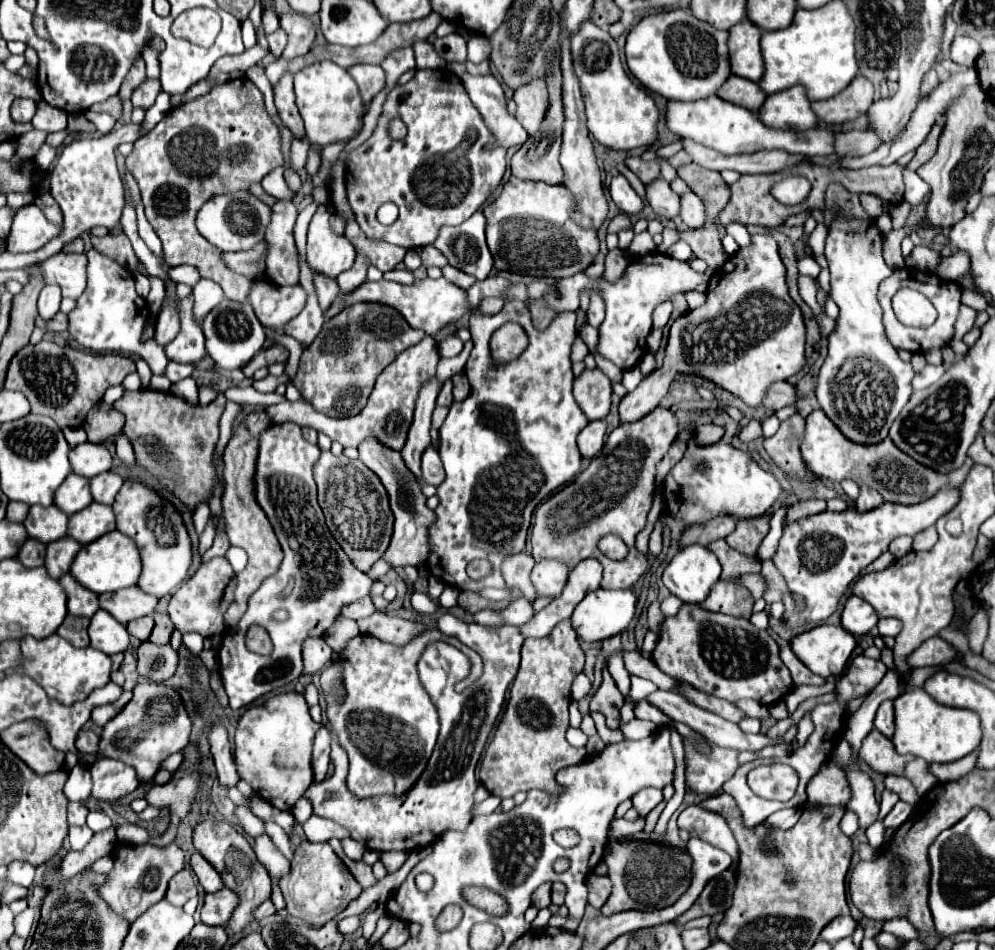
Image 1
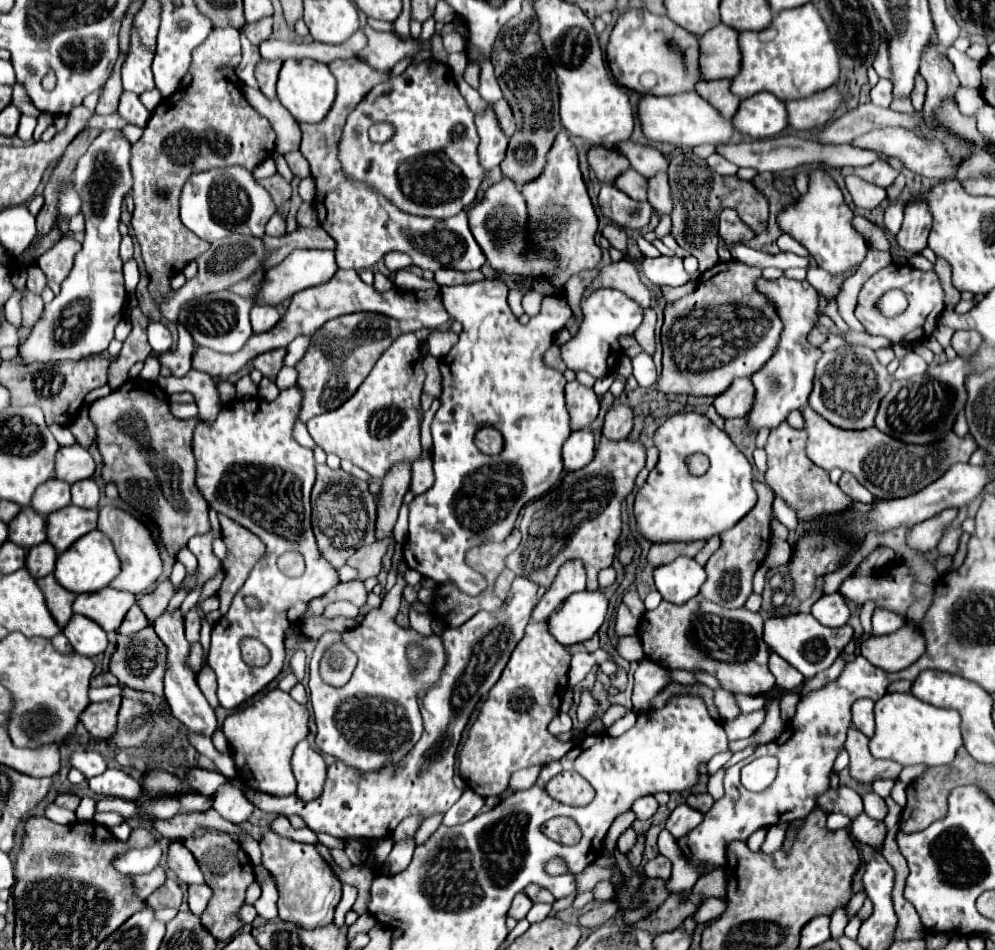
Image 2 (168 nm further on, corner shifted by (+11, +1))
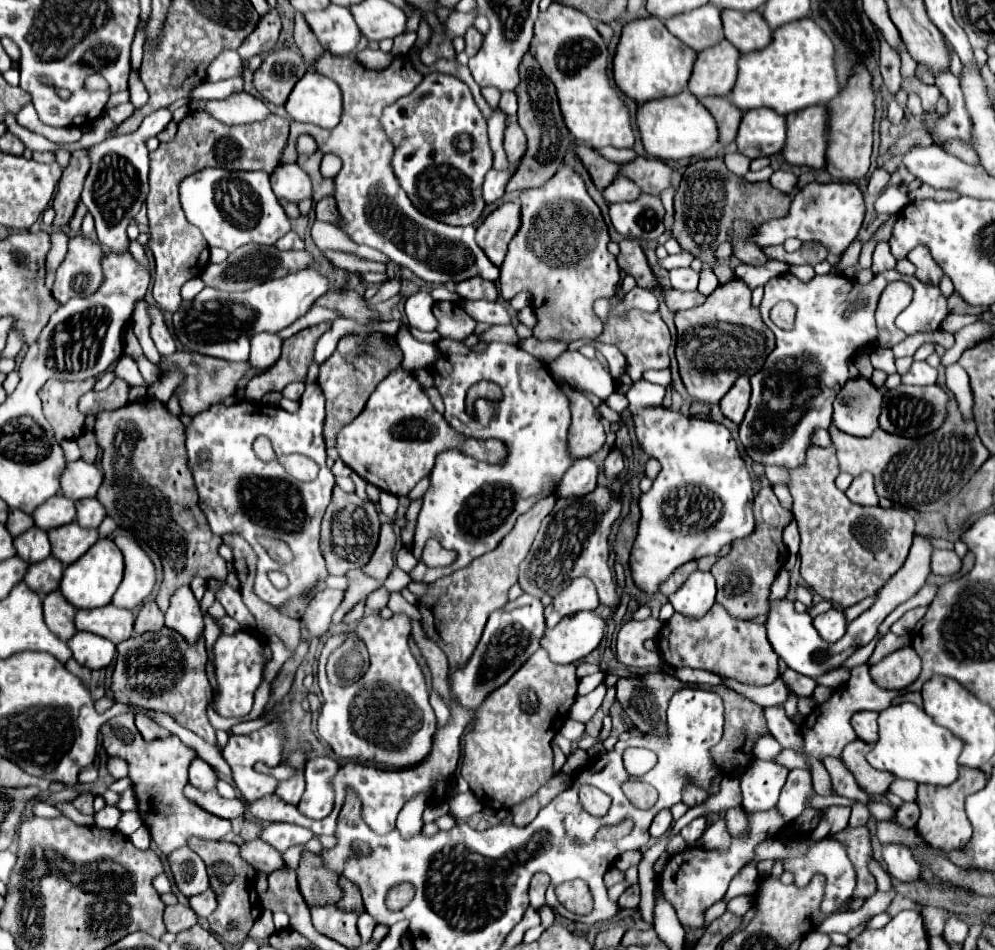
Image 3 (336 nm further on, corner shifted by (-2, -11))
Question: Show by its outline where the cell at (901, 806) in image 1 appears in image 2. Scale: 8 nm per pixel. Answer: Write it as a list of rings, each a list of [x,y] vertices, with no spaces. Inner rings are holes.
[[[870,791],[870,793],[866,793],[862,797],[862,801],[864,801],[864,809],[866,809],[868,817],[872,817],[876,821],[882,821],[886,817],[888,807],[886,807],[886,803],[884,803],[884,799],[880,795],[876,795],[874,791]]]

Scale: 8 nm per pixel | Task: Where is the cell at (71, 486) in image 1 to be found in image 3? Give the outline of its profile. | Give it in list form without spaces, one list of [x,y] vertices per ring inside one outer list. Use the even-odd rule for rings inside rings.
[[[63,493],[53,495],[51,499],[47,499],[47,503],[39,505],[39,507],[33,511],[35,525],[37,525],[39,529],[43,529],[43,531],[49,531],[49,529],[67,525],[67,523],[75,521],[75,515],[77,515],[75,501],[67,499]]]

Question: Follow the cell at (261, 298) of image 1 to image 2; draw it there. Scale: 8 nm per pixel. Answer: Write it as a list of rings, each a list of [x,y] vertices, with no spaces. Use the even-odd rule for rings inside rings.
[[[254,307],[250,313],[250,319],[252,319],[254,333],[266,333],[278,323],[280,313],[276,307]]]

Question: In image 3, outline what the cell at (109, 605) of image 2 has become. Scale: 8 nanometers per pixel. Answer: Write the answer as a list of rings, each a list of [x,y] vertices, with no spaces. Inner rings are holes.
[[[115,605],[81,609],[75,615],[77,631],[89,631],[105,639],[119,639],[119,643],[133,635],[133,623],[135,623],[133,611]]]

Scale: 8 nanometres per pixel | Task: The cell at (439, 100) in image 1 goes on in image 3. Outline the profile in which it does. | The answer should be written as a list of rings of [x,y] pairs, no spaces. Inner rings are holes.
[[[431,71],[415,87],[415,91],[391,103],[379,121],[383,131],[387,131],[387,137],[395,143],[391,167],[415,209],[423,211],[423,215],[431,219],[455,227],[475,223],[485,209],[483,177],[493,165],[493,153],[487,141],[487,121],[481,115],[469,87],[453,75]]]

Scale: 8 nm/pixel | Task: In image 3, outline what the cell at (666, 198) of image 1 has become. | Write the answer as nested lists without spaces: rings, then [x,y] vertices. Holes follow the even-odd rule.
[[[619,177],[619,179],[615,179],[607,189],[605,189],[605,199],[609,201],[609,203],[619,203],[619,201],[635,201],[635,199],[639,199],[639,195],[641,195],[641,191],[639,191],[639,187],[631,181],[631,179],[627,179],[627,177]]]

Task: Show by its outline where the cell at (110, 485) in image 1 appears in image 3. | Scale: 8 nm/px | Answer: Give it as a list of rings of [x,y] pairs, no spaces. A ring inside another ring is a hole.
[[[95,497],[81,499],[75,505],[77,505],[77,523],[83,527],[99,527],[107,515],[105,507]]]

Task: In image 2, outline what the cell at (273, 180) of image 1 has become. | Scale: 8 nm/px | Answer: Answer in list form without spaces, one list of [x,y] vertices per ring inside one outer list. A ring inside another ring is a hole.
[[[268,157],[268,159],[262,161],[258,167],[254,167],[252,173],[254,173],[256,179],[264,179],[264,177],[270,177],[270,175],[276,173],[276,165],[274,165],[274,161]]]

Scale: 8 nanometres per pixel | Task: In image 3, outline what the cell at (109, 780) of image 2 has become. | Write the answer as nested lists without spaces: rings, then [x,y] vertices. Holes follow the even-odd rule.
[[[129,787],[127,791],[119,793],[119,801],[117,801],[117,807],[121,811],[137,811],[137,795],[135,795],[135,789]]]

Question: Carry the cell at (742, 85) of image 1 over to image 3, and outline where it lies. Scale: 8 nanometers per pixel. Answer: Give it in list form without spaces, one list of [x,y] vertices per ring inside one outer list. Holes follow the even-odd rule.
[[[703,97],[701,103],[709,109],[709,113],[715,117],[719,127],[719,141],[729,145],[735,141],[735,135],[739,131],[739,123],[743,119],[743,111],[731,105],[729,97]]]

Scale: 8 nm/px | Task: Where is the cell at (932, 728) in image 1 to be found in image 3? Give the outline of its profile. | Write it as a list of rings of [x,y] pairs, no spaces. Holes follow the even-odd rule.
[[[915,703],[891,705],[879,713],[879,741],[867,753],[867,761],[881,771],[889,771],[899,779],[911,779],[915,783],[951,785],[959,777],[959,755],[963,741],[951,735],[945,727],[937,725]]]

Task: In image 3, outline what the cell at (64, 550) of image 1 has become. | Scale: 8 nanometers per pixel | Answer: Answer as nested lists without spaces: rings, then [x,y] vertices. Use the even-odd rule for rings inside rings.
[[[47,557],[41,563],[29,565],[29,571],[25,575],[25,583],[35,593],[39,593],[41,597],[45,597],[47,593],[59,589],[61,575],[63,575],[63,563],[59,559],[55,559],[55,557]]]

